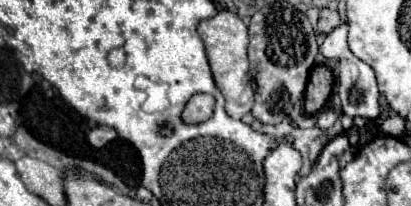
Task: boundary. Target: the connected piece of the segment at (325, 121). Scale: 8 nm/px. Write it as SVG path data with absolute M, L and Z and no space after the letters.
M323 110L321 114L319 114L319 122L317 122L317 128L321 128L321 130L327 130L327 128L331 128L333 124L335 124L335 120L337 120L337 112L335 110Z

